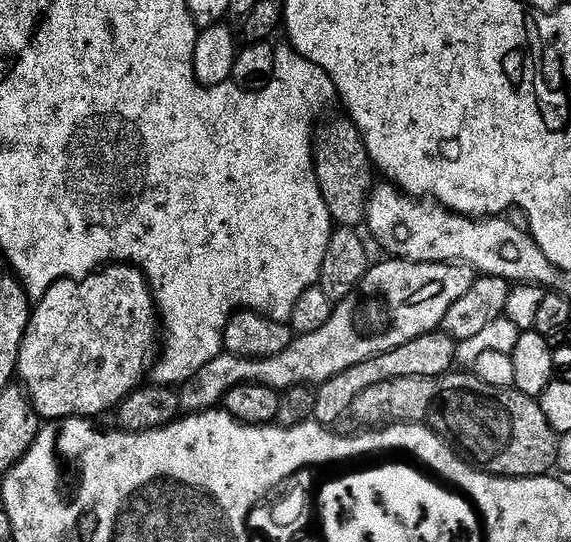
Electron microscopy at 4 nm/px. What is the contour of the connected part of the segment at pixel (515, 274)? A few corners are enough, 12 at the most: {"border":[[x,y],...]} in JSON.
{"border":[[376,184],[366,228],[386,256],[539,283],[530,233],[427,209]]}

